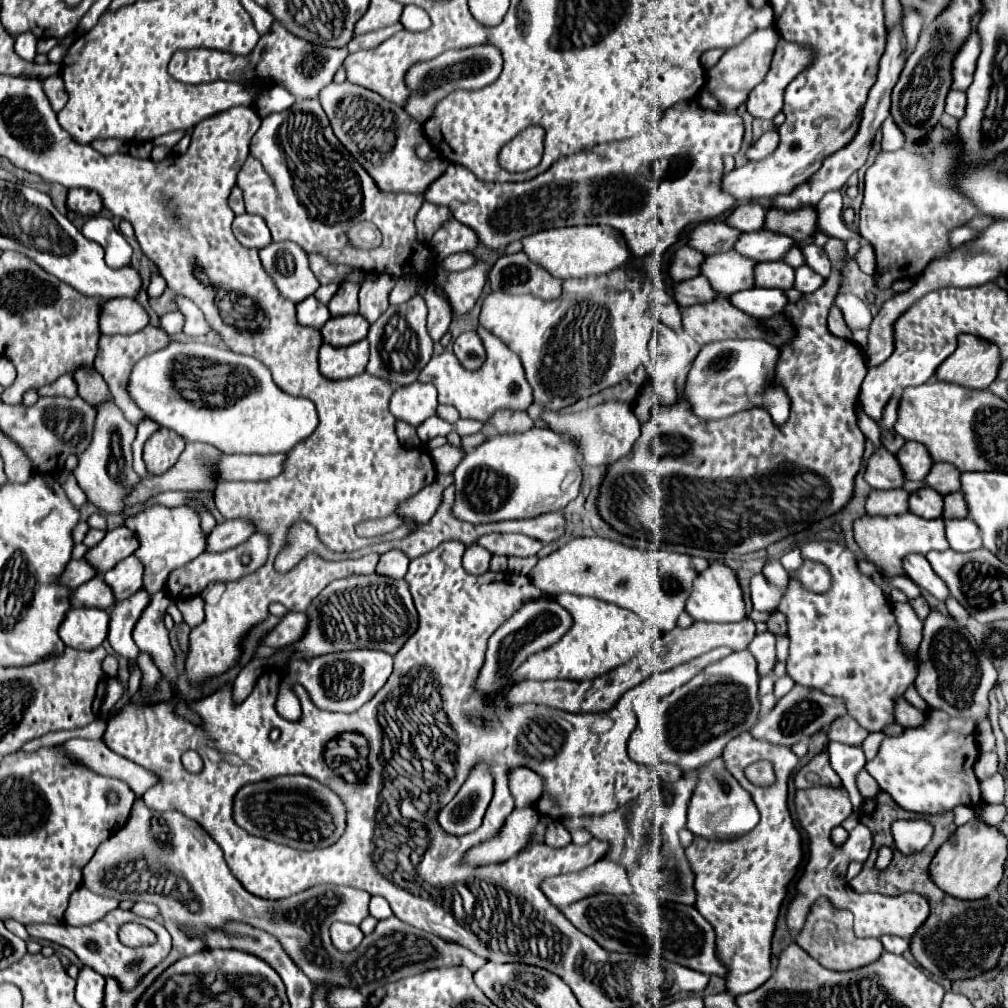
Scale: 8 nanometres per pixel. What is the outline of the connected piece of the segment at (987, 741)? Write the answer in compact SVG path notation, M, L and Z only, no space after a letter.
M981 721L979 729L977 729L977 745L979 745L981 753L995 751L995 735L993 735L989 721Z

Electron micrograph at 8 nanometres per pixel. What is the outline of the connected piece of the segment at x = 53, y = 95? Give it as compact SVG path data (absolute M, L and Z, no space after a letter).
M59 75L47 77L43 81L43 91L49 97L49 103L51 103L53 111L59 113L65 107L65 87L63 87L63 79Z

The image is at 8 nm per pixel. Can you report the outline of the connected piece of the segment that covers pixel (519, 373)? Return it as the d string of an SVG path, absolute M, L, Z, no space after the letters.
M481 325L477 327L477 335L481 337L487 351L483 367L479 367L477 371L467 371L453 353L433 355L433 359L419 375L419 381L433 383L439 391L439 403L455 407L463 419L477 419L485 423L487 417L491 417L491 413L495 413L497 409L525 411L533 403L533 391L525 379L519 355L513 353L499 337L491 335L491 331Z

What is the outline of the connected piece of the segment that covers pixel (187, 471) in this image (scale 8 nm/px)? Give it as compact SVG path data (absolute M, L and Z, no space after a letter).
M187 445L181 453L179 461L163 475L147 475L143 477L125 497L123 497L123 509L131 509L135 505L143 505L151 497L163 491L199 491L199 489L211 489L213 487L213 463L217 461L219 451L211 449L211 445Z

